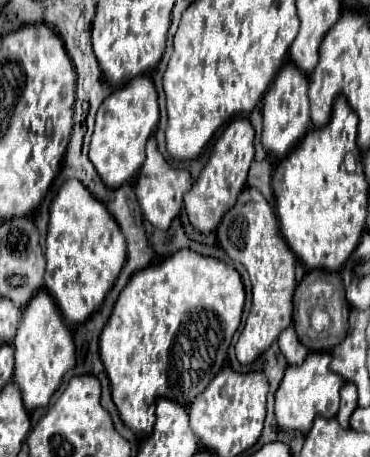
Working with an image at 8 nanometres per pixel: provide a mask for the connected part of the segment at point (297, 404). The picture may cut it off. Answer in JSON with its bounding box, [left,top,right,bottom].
[276,351,344,433]

